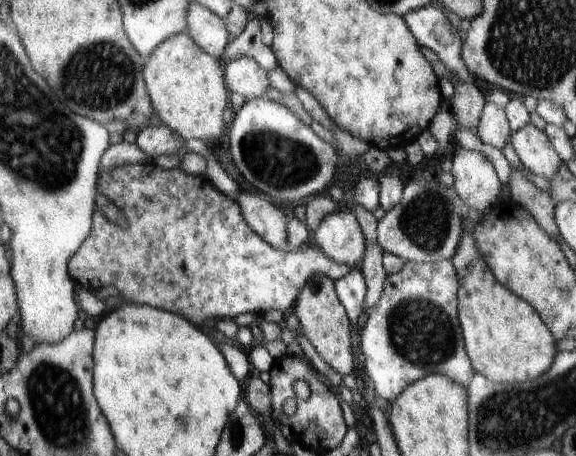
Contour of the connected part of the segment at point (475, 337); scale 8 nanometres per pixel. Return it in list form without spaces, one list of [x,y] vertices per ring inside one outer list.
[[[464,230],[464,238],[450,260],[460,279],[461,330],[464,332],[465,349],[467,352],[470,350],[469,361],[474,372],[495,383],[523,383],[544,374],[552,366],[557,355],[555,338],[533,306],[512,294],[494,278],[475,245],[471,230]]]

